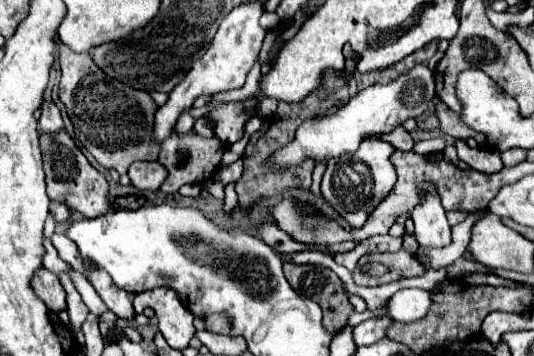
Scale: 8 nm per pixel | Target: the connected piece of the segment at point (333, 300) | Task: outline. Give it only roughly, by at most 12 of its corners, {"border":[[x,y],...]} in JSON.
{"border":[[285,263],[299,295],[323,309],[335,333],[355,309],[341,279],[323,265]]}

